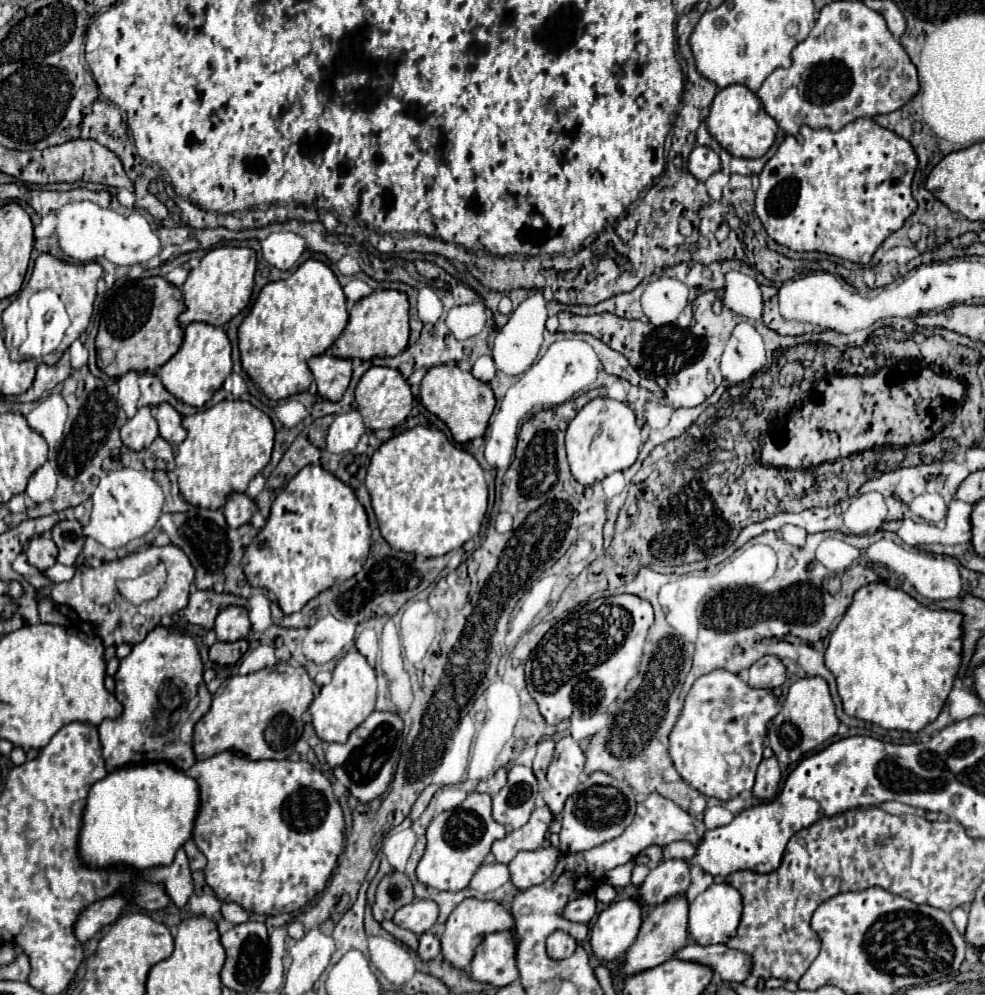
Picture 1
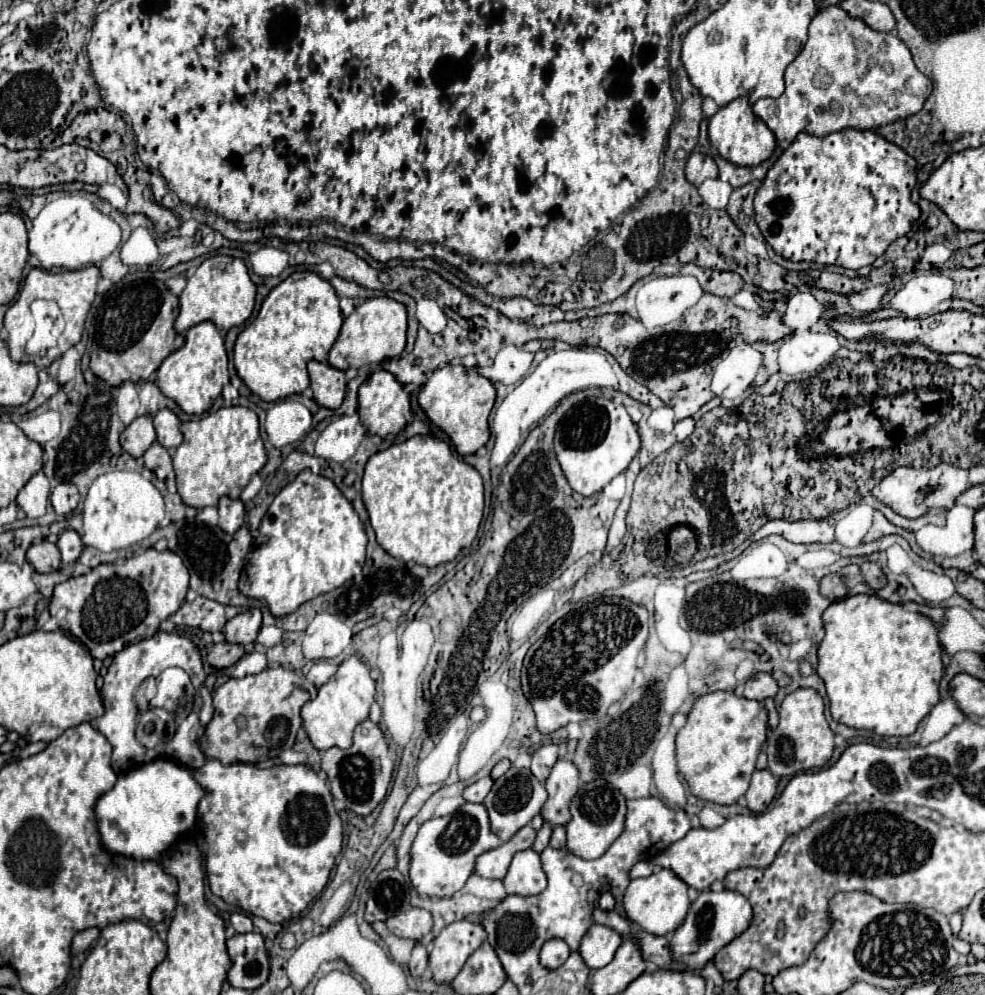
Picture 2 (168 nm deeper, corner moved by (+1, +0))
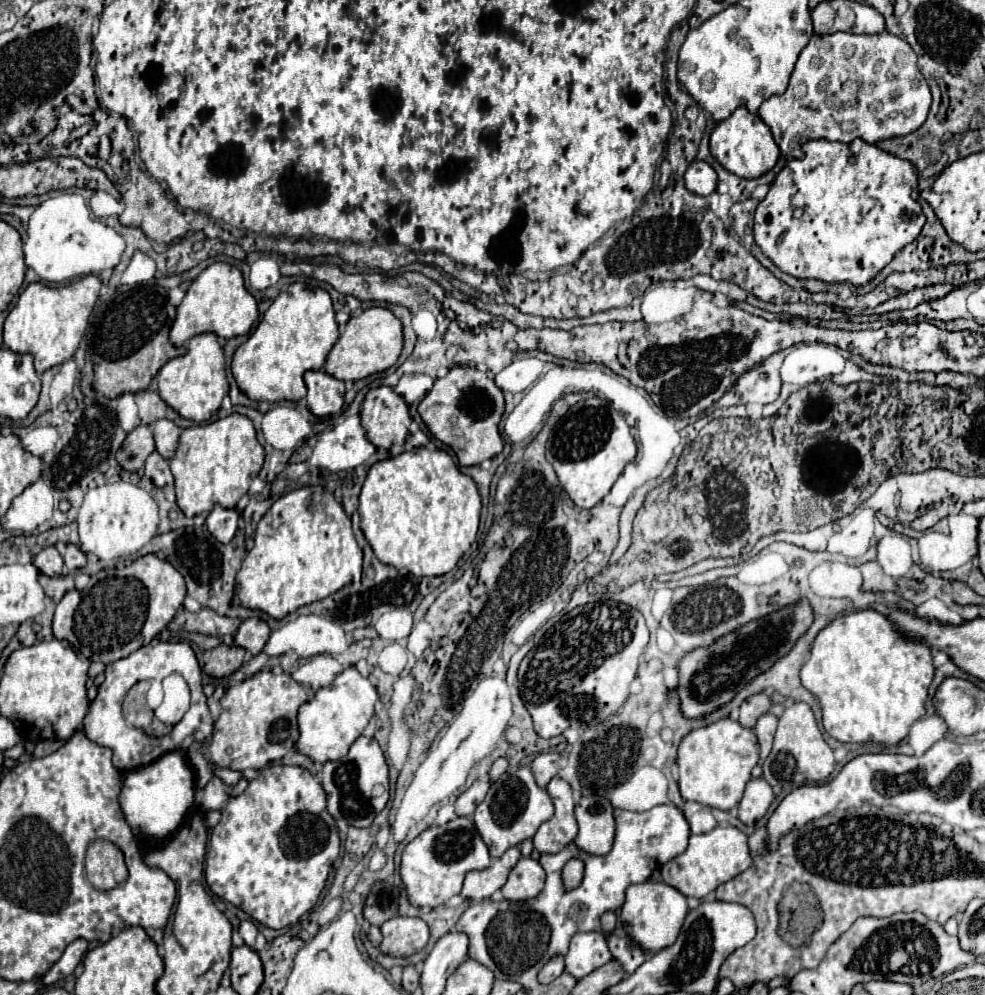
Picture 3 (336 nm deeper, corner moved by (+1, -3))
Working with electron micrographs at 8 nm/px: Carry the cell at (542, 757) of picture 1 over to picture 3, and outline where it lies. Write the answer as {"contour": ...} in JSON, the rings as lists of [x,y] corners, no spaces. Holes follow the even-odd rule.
{"contour":[[[558,752],[538,754],[532,762],[532,772],[534,772],[536,784],[540,788],[546,788],[548,782],[558,774],[558,770],[560,770],[560,754]]]}

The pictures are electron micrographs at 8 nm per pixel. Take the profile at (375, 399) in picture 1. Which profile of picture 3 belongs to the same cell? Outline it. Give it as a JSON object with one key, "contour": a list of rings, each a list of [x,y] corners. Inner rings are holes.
{"contour":[[[380,386],[366,394],[360,418],[368,440],[384,450],[390,450],[394,444],[402,446],[412,422],[408,404],[390,386]]]}

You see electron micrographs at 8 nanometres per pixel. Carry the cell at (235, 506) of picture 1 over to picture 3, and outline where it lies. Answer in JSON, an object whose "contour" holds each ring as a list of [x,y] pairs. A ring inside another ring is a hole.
{"contour":[[[214,506],[208,514],[208,532],[222,544],[228,544],[238,530],[238,512],[222,506]]]}

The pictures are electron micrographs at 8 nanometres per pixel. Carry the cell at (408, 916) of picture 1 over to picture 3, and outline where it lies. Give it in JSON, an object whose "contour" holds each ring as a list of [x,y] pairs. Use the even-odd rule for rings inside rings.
{"contour":[[[396,916],[390,918],[388,922],[384,922],[380,926],[382,930],[382,942],[380,942],[380,952],[384,952],[386,956],[394,956],[394,958],[408,958],[416,952],[420,952],[426,944],[428,944],[428,924],[422,918],[404,918],[404,916]]]}

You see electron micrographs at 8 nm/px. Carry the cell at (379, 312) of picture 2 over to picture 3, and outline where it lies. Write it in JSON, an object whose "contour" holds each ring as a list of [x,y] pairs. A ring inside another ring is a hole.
{"contour":[[[374,306],[374,308],[364,310],[360,316],[350,318],[350,322],[346,324],[346,330],[342,332],[342,336],[330,350],[324,370],[338,380],[356,382],[370,374],[384,372],[390,366],[394,366],[400,352],[402,352],[402,324],[400,324],[400,320],[388,308]]]}

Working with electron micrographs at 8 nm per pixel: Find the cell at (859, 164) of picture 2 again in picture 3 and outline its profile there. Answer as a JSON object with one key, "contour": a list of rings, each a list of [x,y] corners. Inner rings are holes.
{"contour":[[[812,140],[806,142],[802,146],[804,150],[804,158],[802,160],[788,160],[786,168],[776,176],[776,180],[770,186],[768,196],[758,204],[756,208],[756,216],[754,216],[754,240],[760,246],[760,250],[786,274],[794,276],[794,278],[814,278],[814,280],[822,280],[828,284],[840,284],[840,282],[850,282],[854,286],[864,286],[866,282],[870,282],[892,258],[898,250],[902,250],[906,244],[914,242],[924,226],[924,214],[922,208],[916,200],[912,200],[912,190],[918,186],[918,174],[916,170],[912,170],[910,162],[904,162],[900,158],[892,158],[892,154],[880,150],[874,144],[868,144],[864,140],[854,140],[852,144],[842,144],[842,142],[830,142],[830,140]]]}

